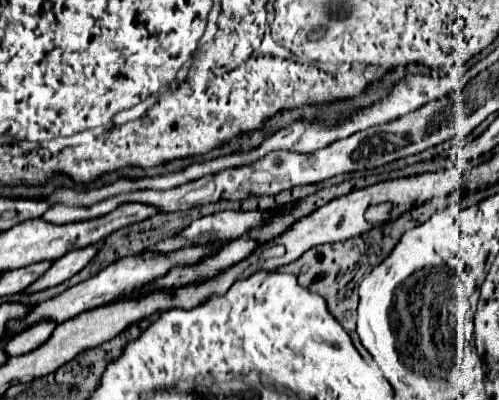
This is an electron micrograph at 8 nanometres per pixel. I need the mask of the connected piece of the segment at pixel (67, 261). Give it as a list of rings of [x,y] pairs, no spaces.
[[[92,245],[92,247],[84,247],[84,249],[76,249],[72,253],[66,253],[64,257],[56,259],[50,269],[40,277],[36,279],[24,293],[26,295],[32,295],[32,293],[38,293],[38,291],[44,291],[44,289],[50,289],[54,285],[60,285],[64,283],[66,279],[74,277],[80,269],[84,269],[84,265],[88,265],[88,261],[94,257],[94,253],[98,253],[98,245]]]

